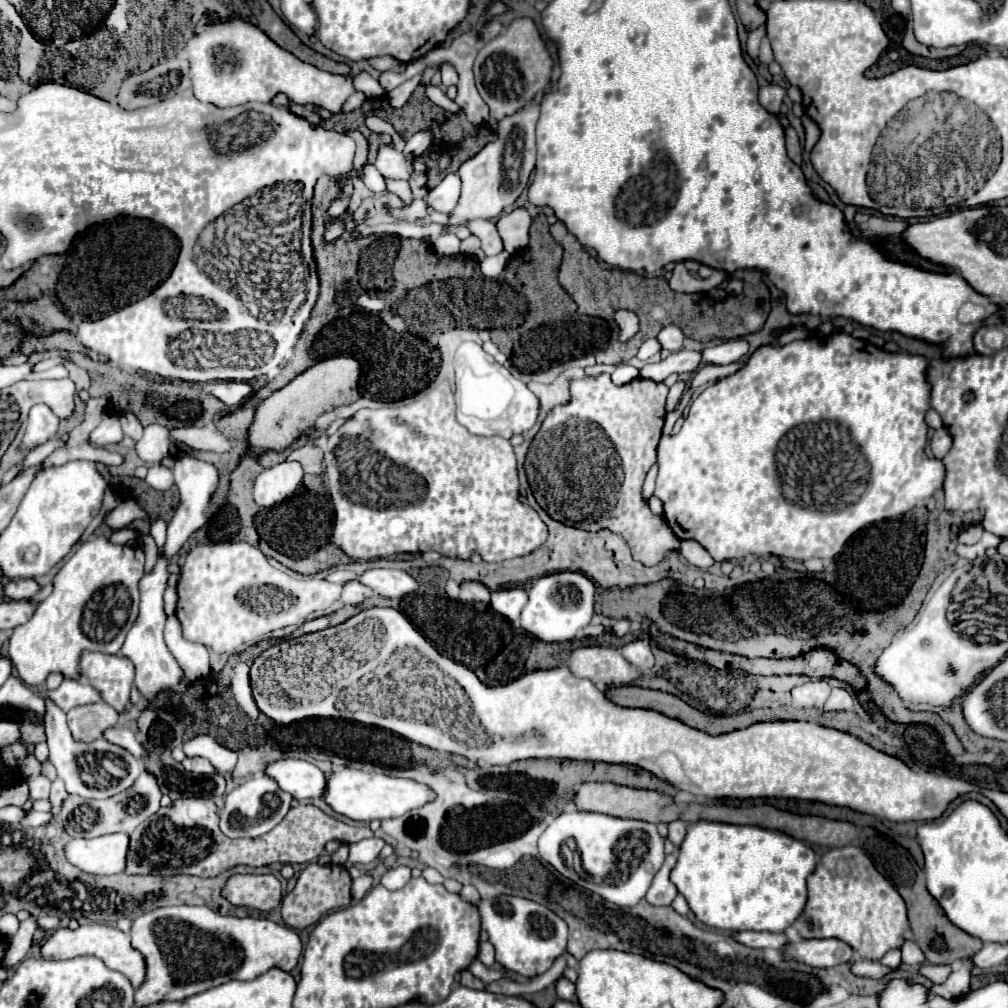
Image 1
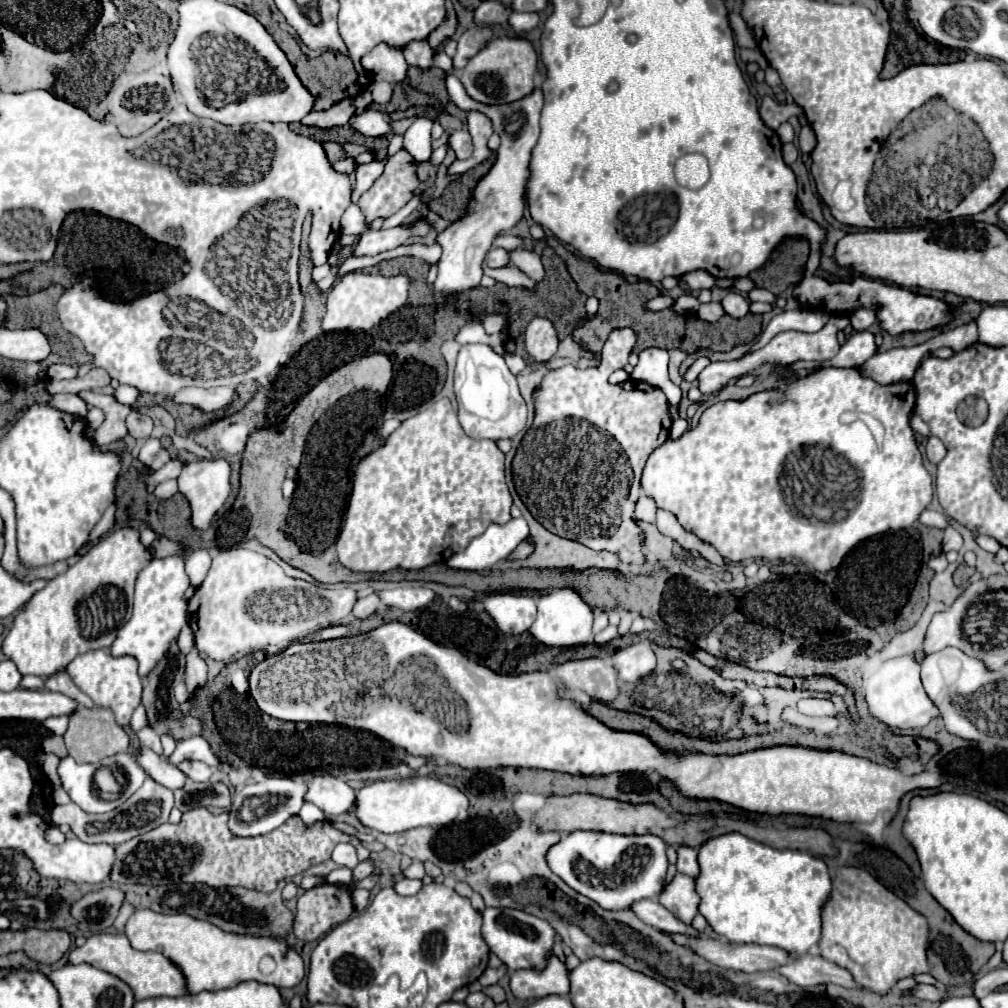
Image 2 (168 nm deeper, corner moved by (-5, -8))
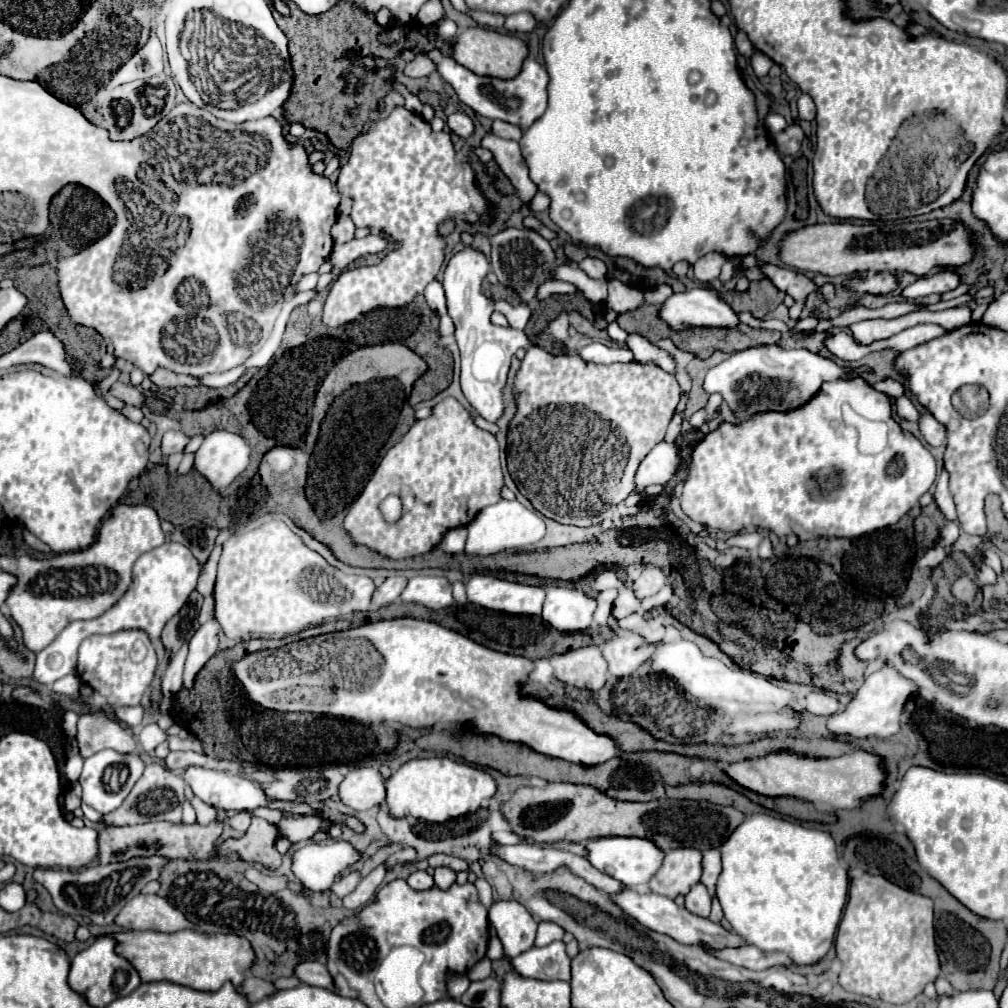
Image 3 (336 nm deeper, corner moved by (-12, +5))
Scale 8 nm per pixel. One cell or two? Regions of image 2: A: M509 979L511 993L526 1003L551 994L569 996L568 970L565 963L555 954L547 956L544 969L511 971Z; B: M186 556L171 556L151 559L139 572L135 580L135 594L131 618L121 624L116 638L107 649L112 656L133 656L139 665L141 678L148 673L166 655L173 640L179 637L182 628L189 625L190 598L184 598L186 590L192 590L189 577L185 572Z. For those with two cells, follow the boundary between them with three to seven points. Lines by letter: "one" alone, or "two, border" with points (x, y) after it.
A: one
B: one

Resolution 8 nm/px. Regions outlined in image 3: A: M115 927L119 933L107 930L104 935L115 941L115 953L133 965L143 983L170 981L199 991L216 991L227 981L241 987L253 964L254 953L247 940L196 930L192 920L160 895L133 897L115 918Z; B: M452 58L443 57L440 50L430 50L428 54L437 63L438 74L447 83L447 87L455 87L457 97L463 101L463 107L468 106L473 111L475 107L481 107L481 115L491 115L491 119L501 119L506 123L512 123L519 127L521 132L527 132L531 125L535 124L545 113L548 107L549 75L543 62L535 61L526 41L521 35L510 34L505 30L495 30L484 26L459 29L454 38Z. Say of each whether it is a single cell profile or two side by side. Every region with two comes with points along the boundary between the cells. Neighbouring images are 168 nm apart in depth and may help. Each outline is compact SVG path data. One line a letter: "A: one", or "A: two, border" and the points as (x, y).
A: two, border (195, 928), (185, 928), (169, 933), (154, 930), (117, 929)
B: two, border (531, 55), (525, 58), (518, 74), (510, 79), (479, 75), (452, 58)

